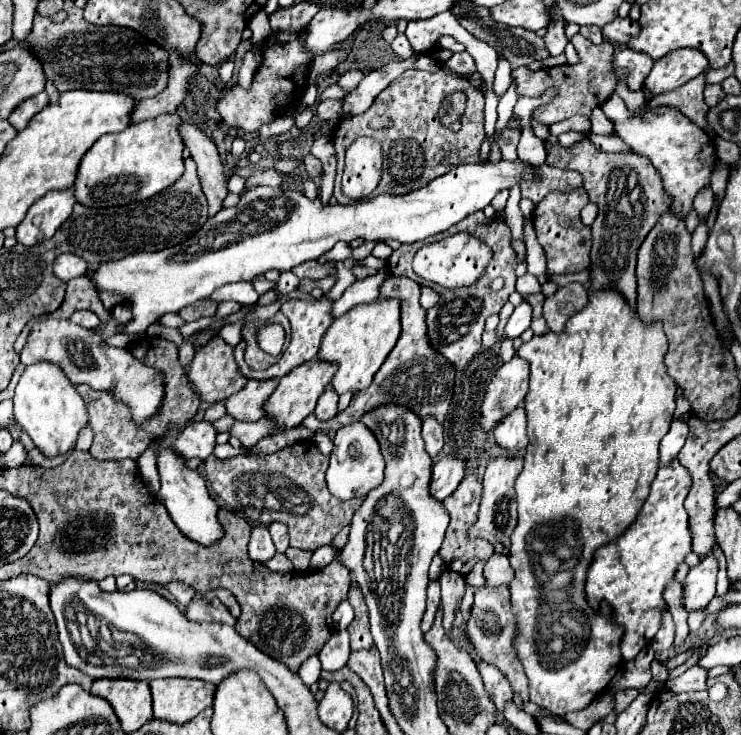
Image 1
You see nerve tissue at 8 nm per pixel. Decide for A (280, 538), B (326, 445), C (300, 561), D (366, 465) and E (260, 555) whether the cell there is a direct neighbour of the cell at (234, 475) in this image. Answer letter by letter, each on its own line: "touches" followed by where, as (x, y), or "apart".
A: touches (285, 525)
B: touches (318, 448)
C: touches (301, 549)
D: touches (331, 492)
E: touches (260, 524)

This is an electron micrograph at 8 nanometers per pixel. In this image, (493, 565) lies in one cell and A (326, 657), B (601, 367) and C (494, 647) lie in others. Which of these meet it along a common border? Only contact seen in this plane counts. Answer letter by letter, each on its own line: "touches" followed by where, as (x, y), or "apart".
A: apart
B: touches (513, 570)
C: touches (495, 588)

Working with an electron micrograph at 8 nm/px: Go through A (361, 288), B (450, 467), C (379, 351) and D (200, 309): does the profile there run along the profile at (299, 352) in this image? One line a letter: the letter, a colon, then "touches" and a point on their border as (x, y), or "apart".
A: touches (330, 311)
B: apart
C: touches (322, 337)
D: apart

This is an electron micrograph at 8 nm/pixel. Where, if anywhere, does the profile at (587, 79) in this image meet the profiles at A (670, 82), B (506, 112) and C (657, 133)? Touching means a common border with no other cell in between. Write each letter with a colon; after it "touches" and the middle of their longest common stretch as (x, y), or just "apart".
A: apart
B: touches (515, 89)
C: touches (607, 98)

